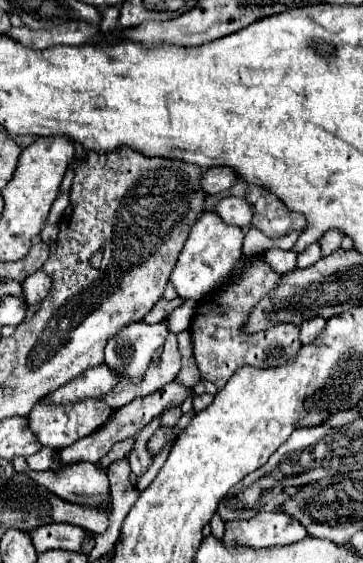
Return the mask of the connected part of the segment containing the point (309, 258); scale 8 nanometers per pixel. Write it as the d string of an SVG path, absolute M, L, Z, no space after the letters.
M312 243L310 247L306 247L306 249L298 255L296 265L298 265L300 269L304 269L304 267L314 265L318 259L320 259L320 243Z

